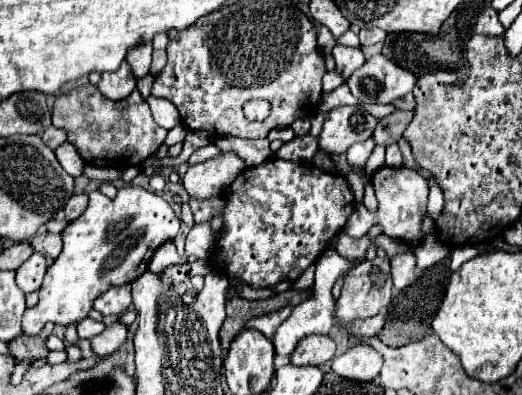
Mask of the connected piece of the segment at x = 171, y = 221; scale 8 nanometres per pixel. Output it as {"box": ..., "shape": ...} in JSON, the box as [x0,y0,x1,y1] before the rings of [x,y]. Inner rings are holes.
{"box":[22,186,180,334],"shape":[[[124,186],[114,200],[102,192],[90,192],[86,212],[62,232],[64,248],[44,276],[42,288],[38,290],[38,306],[26,310],[26,318],[22,320],[24,334],[38,334],[46,322],[66,326],[84,320],[92,310],[94,298],[112,286],[130,284],[140,278],[148,270],[154,252],[174,240],[178,230],[180,218],[170,204],[144,188]]]}

